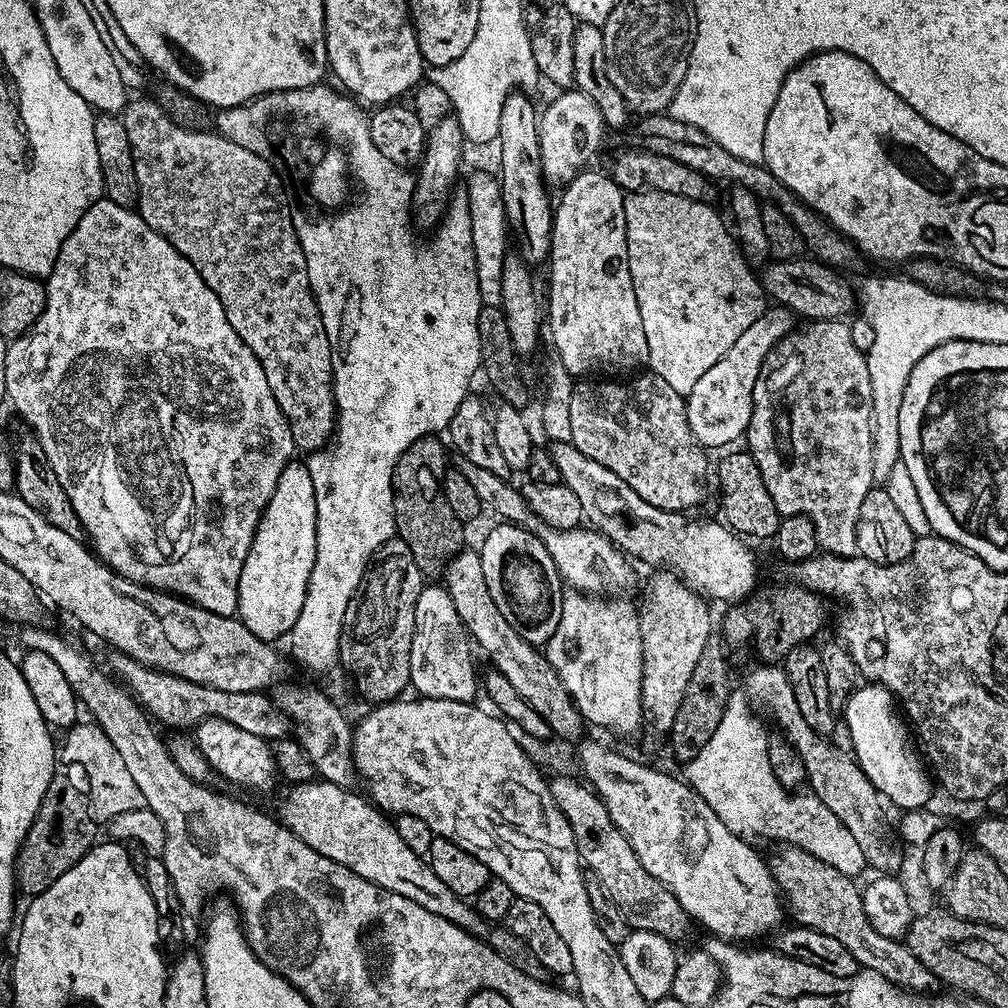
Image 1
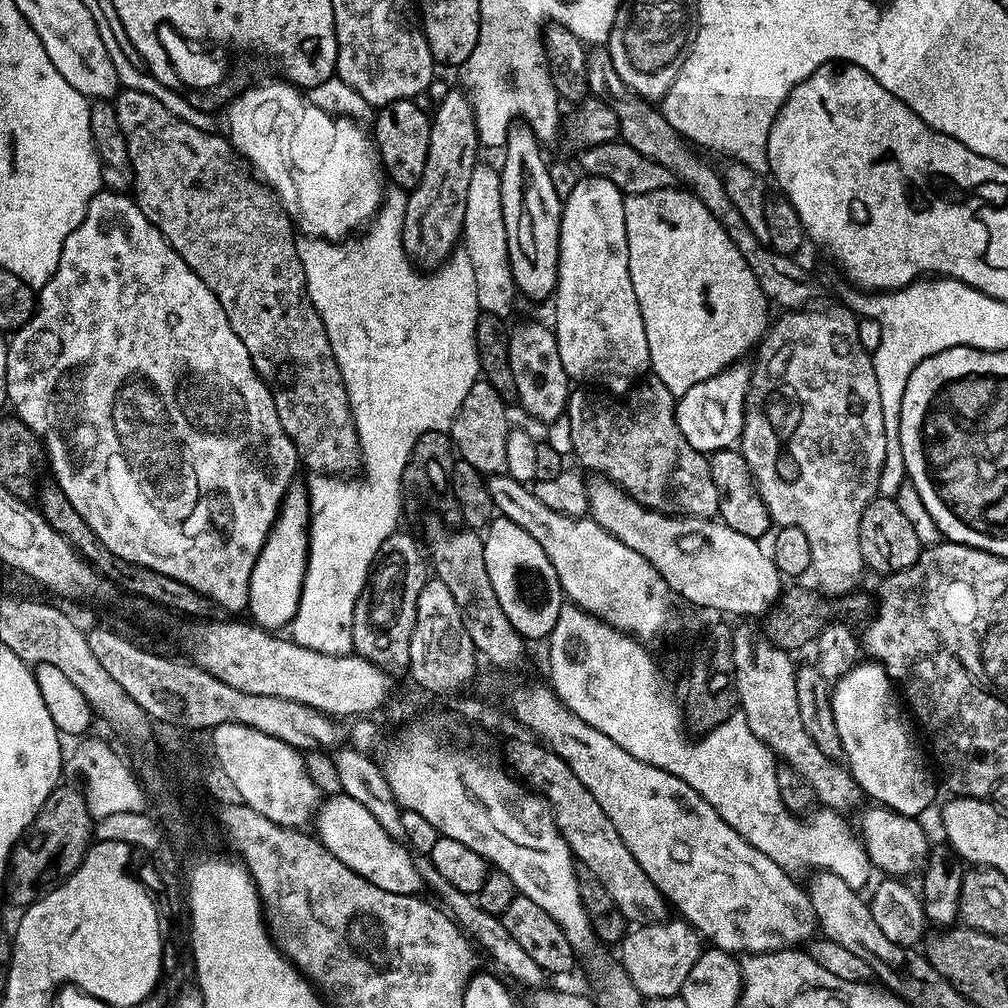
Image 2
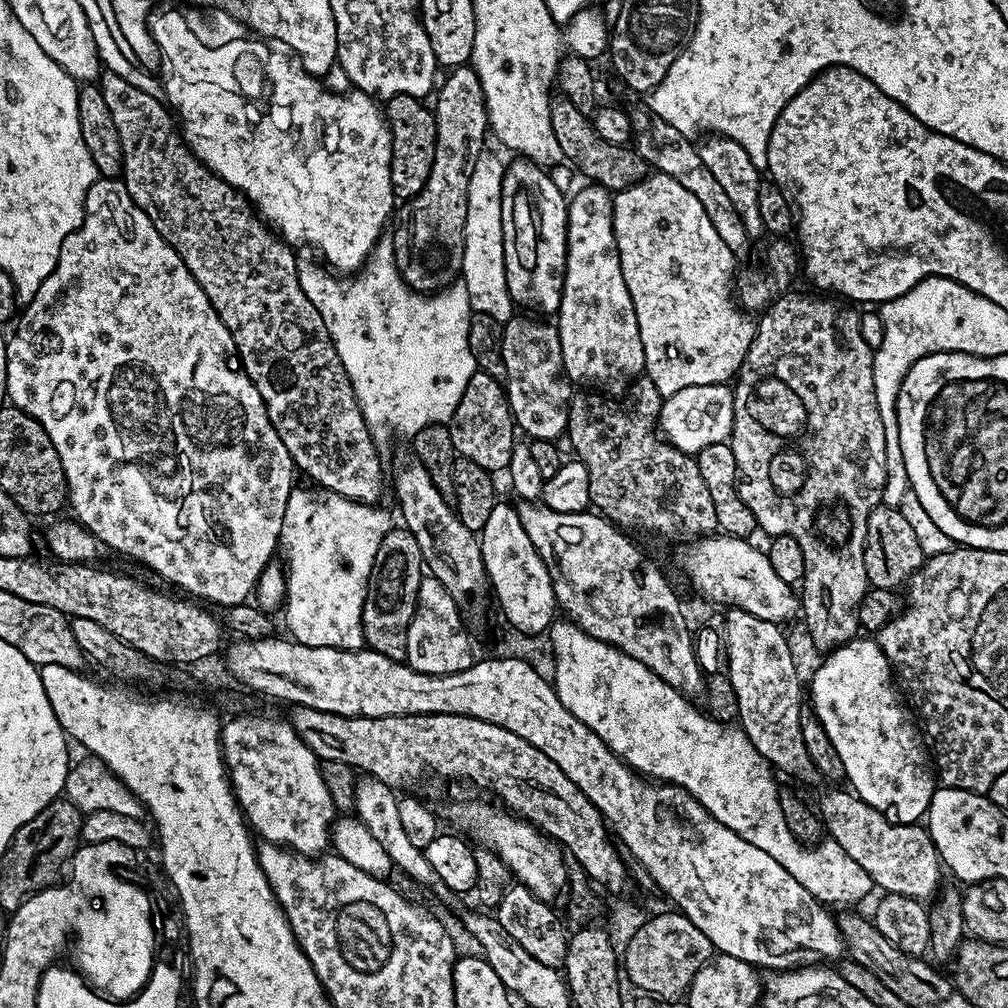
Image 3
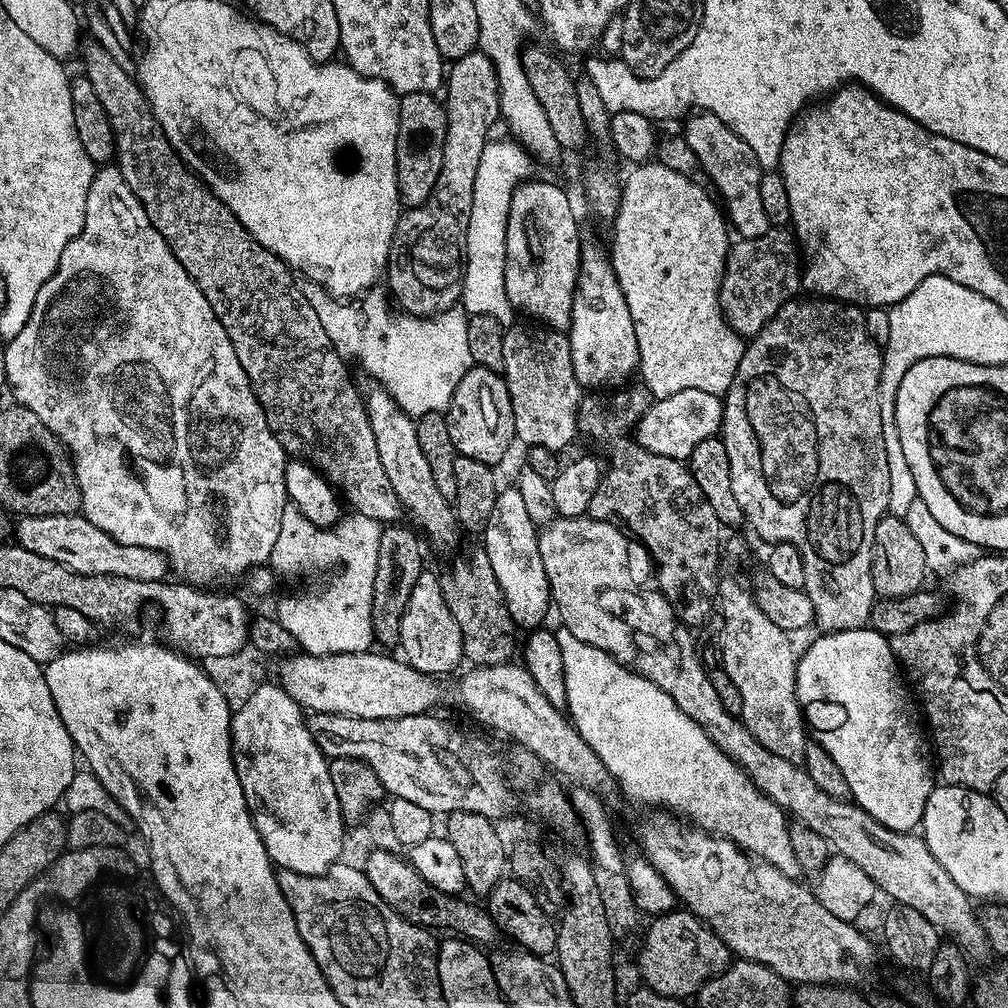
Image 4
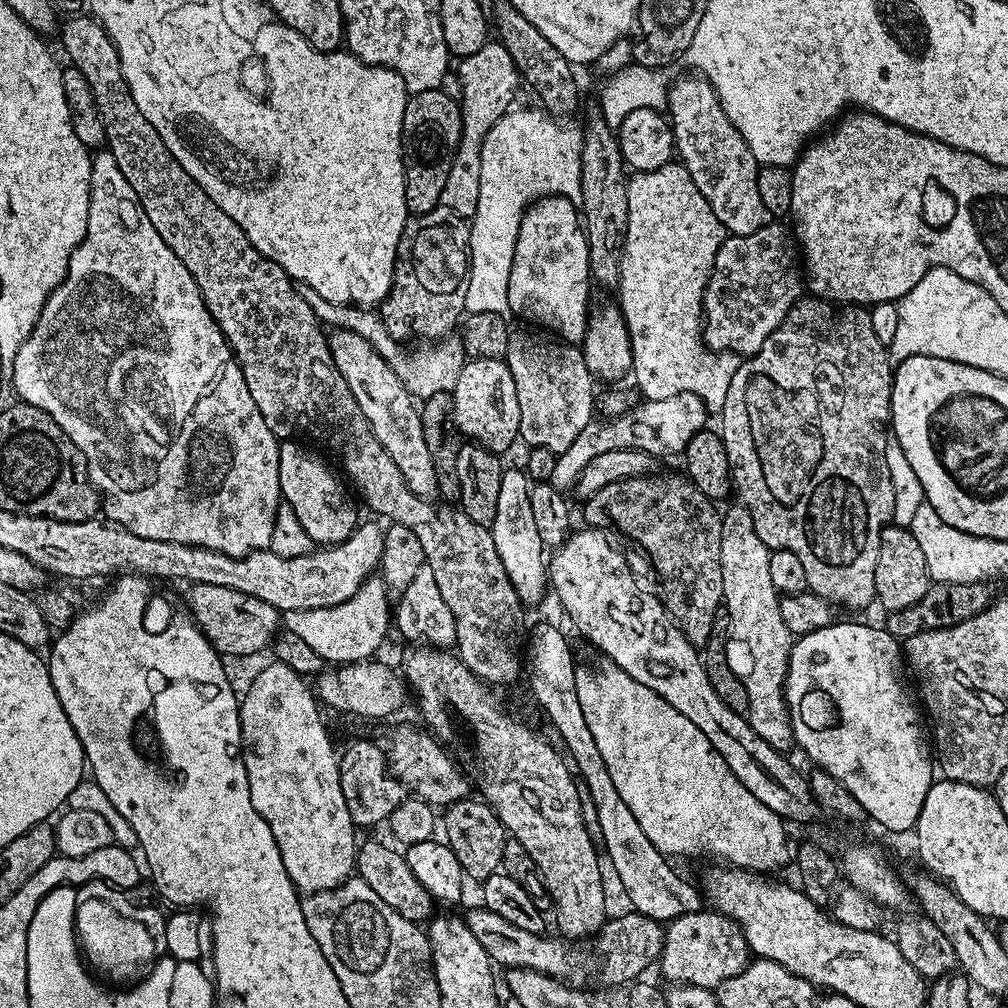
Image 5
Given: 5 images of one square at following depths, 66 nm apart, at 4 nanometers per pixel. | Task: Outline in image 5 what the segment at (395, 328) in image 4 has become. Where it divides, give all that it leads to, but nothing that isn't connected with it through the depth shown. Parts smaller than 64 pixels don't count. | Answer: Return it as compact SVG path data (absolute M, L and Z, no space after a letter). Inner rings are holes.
M317 299L314 307L316 319L333 329L345 328L370 342L378 350L378 354L391 364L398 378L403 382L404 389L412 393L416 398L427 398L439 392L451 392L452 387L458 382L458 374L466 362L464 345L456 338L441 338L427 346L420 346L417 352L407 356L401 345L386 330L386 326L380 320L375 311L365 310L360 306L345 306L342 304L328 304L325 300Z

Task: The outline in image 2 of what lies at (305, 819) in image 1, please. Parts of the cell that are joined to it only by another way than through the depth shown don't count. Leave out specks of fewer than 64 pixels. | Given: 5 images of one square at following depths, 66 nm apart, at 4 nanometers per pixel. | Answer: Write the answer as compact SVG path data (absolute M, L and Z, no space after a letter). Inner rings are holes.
M343 794L329 795L316 810L314 835L326 851L338 858L338 862L366 878L366 882L374 882L374 886L390 890L390 894L414 896L425 887L409 849L382 830L374 815L354 798Z

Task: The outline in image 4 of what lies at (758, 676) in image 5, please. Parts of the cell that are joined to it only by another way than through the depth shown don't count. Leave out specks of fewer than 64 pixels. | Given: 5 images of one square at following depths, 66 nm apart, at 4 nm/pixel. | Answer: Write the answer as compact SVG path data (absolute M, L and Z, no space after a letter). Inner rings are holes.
M723 577L719 581L717 599L718 612L724 620L720 662L742 697L740 719L770 753L803 765L808 728L797 702L798 654L794 652L791 635L774 625L758 606L751 589L734 578Z

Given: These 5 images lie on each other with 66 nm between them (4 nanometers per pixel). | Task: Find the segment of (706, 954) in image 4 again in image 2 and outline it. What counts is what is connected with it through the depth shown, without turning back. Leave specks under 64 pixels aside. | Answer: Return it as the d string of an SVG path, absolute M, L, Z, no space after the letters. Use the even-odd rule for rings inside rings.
M665 918L659 924L633 927L618 945L621 966L626 970L630 982L634 982L640 995L648 1000L679 996L686 974L690 974L702 951L700 933L683 918L672 919Z

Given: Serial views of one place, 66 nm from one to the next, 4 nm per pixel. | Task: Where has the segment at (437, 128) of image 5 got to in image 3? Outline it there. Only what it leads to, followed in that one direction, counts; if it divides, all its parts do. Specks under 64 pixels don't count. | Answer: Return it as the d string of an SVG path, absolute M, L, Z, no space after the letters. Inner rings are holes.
M398 94L386 100L386 119L392 135L392 157L390 158L390 182L392 195L397 201L407 202L417 196L430 178L430 166L434 166L434 146L438 138L436 114L424 105L419 96Z

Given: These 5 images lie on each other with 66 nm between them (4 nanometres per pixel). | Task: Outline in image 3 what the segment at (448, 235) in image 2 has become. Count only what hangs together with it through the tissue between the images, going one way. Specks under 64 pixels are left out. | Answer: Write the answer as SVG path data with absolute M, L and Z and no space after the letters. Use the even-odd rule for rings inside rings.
M471 66L453 68L435 93L436 129L438 138L434 146L434 166L430 178L415 198L399 209L394 220L396 233L390 236L396 265L402 278L415 292L431 294L441 291L460 276L460 263L464 253L466 230L466 193L470 190L470 174L474 162L485 151L484 135L489 135L488 111L482 92L482 82Z

